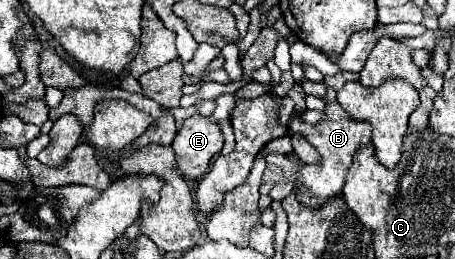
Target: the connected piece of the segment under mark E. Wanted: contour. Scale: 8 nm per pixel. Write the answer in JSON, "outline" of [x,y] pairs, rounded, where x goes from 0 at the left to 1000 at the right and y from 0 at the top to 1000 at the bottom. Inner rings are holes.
{"outline":[[[415,452],[402,467],[402,490],[389,506],[389,529],[385,544],[376,552],[385,598],[389,598],[389,622],[393,622],[393,645],[398,645],[398,668],[407,683],[407,699],[437,699],[437,691],[459,660],[459,625],[490,568],[490,521],[486,521],[486,498],[477,475],[464,475],[455,452]]]}

